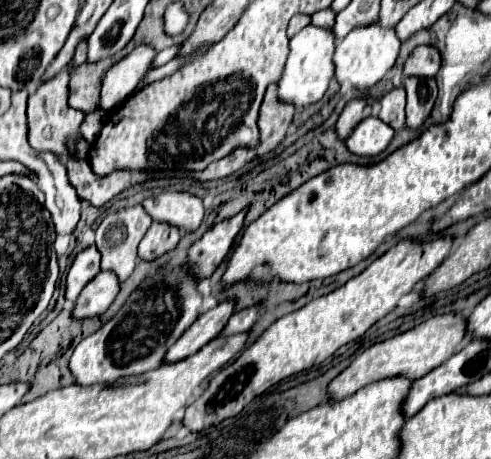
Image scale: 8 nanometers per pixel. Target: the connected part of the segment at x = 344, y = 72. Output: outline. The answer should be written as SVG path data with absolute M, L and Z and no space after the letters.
M368 25L368 29L356 29L356 33L348 33L334 51L334 77L336 81L350 83L350 87L358 91L366 91L374 87L396 63L400 51L400 41L396 41L394 29L380 29L380 25Z

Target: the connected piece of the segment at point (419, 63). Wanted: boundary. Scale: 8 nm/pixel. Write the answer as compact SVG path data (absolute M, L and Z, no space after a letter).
M416 47L404 63L402 77L420 77L430 79L440 69L440 53L434 47Z

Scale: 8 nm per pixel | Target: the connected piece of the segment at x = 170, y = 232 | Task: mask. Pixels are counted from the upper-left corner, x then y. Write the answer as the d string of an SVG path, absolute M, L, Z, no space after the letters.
M152 223L152 227L148 229L148 233L144 235L144 239L140 241L138 247L138 257L142 261L154 261L158 257L162 257L164 253L172 251L180 241L180 231L172 229L170 225L164 223Z

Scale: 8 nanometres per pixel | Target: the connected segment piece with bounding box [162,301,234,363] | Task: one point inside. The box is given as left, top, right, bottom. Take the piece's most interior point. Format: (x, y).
(207, 327)

